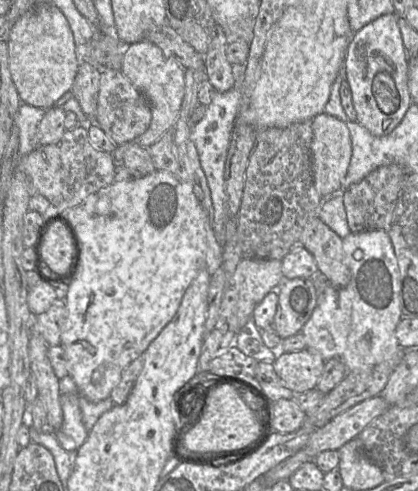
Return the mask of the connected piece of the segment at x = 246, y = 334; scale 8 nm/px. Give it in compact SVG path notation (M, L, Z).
M250 317L244 327L238 332L235 346L245 355L258 362L274 363L279 350L269 349L263 342L261 330L256 326L253 317Z

